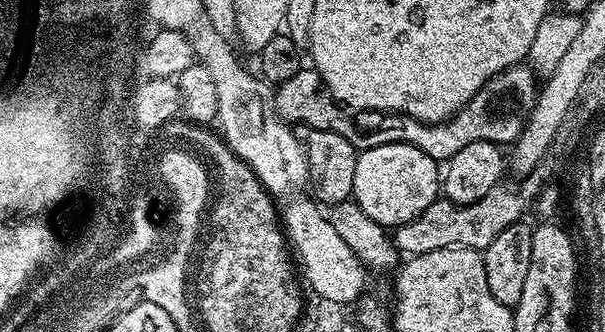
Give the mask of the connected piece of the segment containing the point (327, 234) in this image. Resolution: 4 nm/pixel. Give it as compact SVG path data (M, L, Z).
M303 196L292 197L290 199L292 202L284 210L282 207L281 225L290 249L297 255L302 277L305 282L307 277L307 282L311 285L310 293L342 304L358 303L364 293L363 281L366 280L368 271L353 252L353 248L349 248L349 244L345 244L341 236L337 236L337 228L333 228L330 217L321 209L320 203L310 197L307 197L308 199L299 197Z

